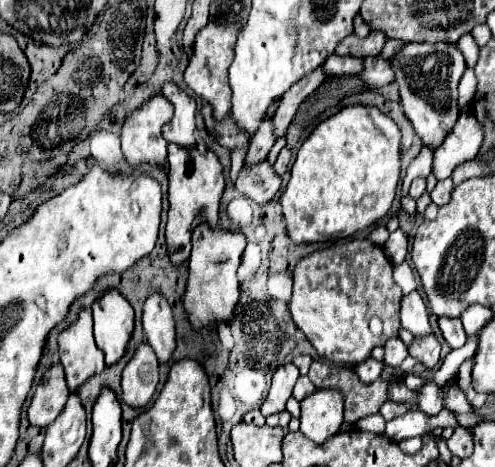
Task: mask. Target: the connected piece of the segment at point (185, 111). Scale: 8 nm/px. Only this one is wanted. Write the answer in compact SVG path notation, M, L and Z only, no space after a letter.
M164 84L162 92L164 92L164 98L168 98L174 106L174 120L162 130L164 140L168 144L180 144L182 148L194 148L196 146L196 138L194 138L196 102L194 98L174 84Z

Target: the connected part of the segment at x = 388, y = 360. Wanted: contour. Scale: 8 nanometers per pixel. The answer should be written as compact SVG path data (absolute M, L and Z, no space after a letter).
M400 338L388 340L388 344L384 346L384 350L386 350L384 364L390 366L390 368L398 368L404 362L404 358L408 356L408 348L404 346L404 342Z

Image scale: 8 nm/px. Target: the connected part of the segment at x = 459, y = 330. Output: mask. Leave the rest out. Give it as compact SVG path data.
M440 318L438 324L440 324L442 338L446 340L446 344L448 344L452 350L454 350L454 348L460 348L460 346L466 342L466 334L464 334L464 328L462 328L462 322L460 322L460 320Z

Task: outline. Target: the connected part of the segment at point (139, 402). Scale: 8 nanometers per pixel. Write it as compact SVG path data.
M142 344L122 372L122 402L130 408L144 408L158 384L156 354L148 344Z

